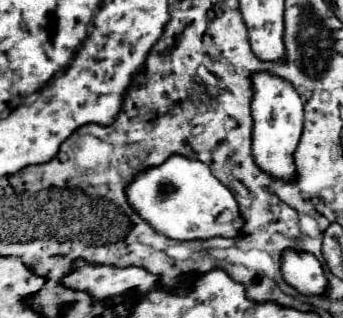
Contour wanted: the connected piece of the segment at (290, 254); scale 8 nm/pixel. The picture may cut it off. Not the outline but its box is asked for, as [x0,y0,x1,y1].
[281,250,327,294]

